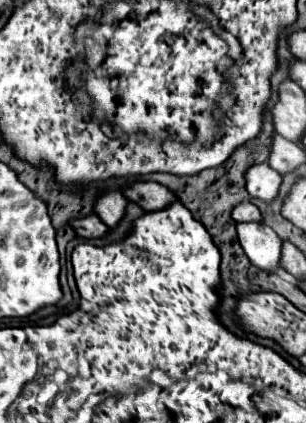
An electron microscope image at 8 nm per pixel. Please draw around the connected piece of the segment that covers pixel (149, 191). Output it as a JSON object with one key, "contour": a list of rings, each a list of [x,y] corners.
{"contour":[[[135,182],[135,184],[127,186],[123,190],[123,194],[127,196],[127,200],[139,204],[145,212],[163,210],[177,200],[169,188],[155,184],[155,182]]]}

